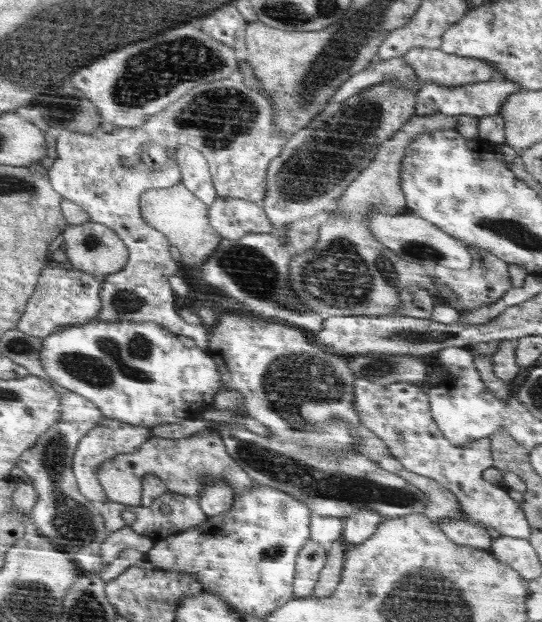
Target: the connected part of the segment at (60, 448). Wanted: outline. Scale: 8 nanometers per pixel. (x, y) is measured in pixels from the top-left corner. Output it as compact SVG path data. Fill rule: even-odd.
M60 389L60 396L62 401L60 422L49 427L49 430L40 436L36 446L29 448L19 458L19 466L32 480L37 498L34 507L28 512L28 520L33 524L35 531L52 541L59 550L76 561L81 571L98 572L105 582L108 582L123 575L130 567L144 562L146 555L135 548L126 548L111 563L105 563L101 558L101 549L109 533L105 528L104 518L98 514L98 505L89 501L84 493L80 492L72 463L80 440L98 426L105 416L98 405L81 395Z

